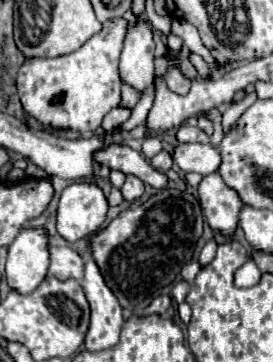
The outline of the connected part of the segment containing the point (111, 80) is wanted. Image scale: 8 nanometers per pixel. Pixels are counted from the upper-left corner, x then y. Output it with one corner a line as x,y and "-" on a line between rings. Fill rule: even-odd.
124,17
108,19
102,31
88,39
80,49
60,57
28,57
18,71
18,95
24,111
52,129
96,131
104,115
120,105
118,57
128,33

